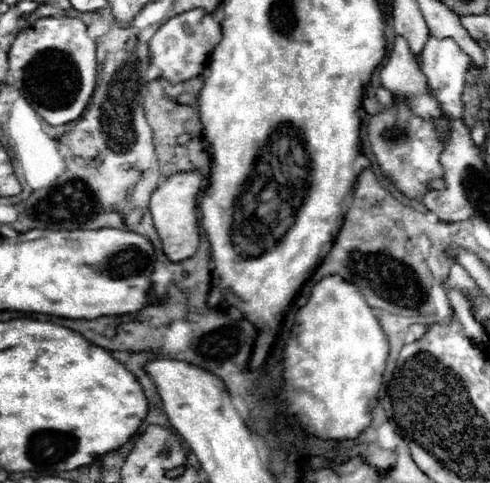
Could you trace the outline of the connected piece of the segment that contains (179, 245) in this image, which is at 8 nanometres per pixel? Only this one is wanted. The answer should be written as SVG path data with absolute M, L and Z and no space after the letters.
M184 171L170 175L150 197L150 213L154 219L154 227L162 239L162 249L170 261L184 261L192 257L200 245L200 229L196 215L196 195L202 183L200 171Z

